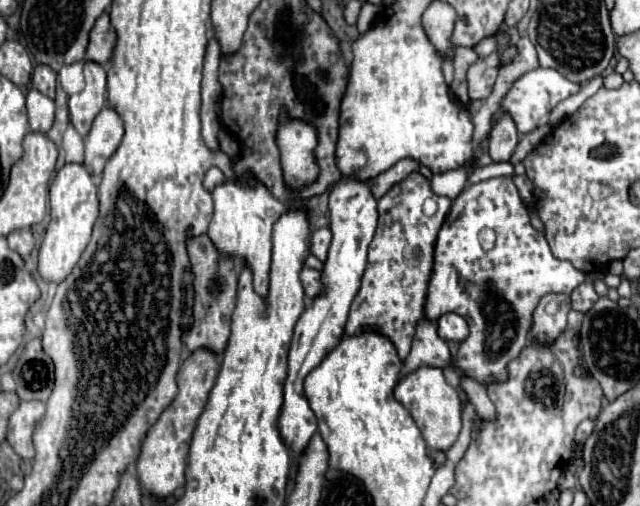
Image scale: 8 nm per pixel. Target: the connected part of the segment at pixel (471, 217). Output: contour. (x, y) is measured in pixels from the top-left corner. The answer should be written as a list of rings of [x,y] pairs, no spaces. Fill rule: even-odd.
[[[495,177],[481,183],[475,183],[453,201],[451,211],[447,215],[447,225],[441,227],[437,241],[435,241],[435,259],[433,259],[433,273],[429,281],[427,301],[425,301],[425,319],[437,321],[439,315],[457,313],[467,319],[469,323],[469,337],[463,341],[457,353],[457,367],[463,369],[465,375],[477,379],[479,383],[487,385],[489,381],[505,381],[507,379],[507,363],[515,359],[521,349],[529,343],[529,329],[533,323],[533,311],[539,299],[547,293],[571,293],[577,285],[585,281],[585,273],[577,271],[569,261],[557,259],[543,233],[533,229],[529,221],[529,213],[517,193],[517,187],[511,177]],[[489,227],[495,231],[497,241],[491,251],[485,251],[477,239],[479,231]]]

